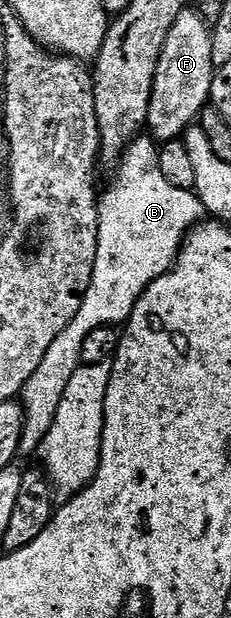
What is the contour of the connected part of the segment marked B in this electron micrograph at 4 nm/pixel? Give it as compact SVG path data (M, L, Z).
M137 136L126 147L115 171L116 179L108 191L99 195L100 215L98 216L98 253L94 262L94 274L91 276L90 288L84 297L82 308L74 316L74 320L62 330L60 336L50 344L49 351L42 358L34 375L24 385L20 400L24 407L24 430L19 444L19 455L30 456L39 453L45 437L49 434L50 426L57 415L62 402L63 393L70 384L70 379L77 372L81 360L82 345L90 332L104 326L120 326L127 323L142 292L155 280L161 278L172 269L180 249L188 236L188 231L205 217L204 205L191 190L174 188L166 176L160 171L160 146L151 137Z

